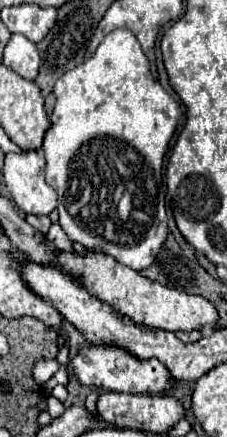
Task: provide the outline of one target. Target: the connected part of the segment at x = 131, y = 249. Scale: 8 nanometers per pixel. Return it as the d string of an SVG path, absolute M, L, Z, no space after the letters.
M126 28L108 32L94 54L54 84L52 94L56 96L56 106L42 150L46 156L46 182L58 194L62 230L88 250L104 252L138 272L148 268L168 234L162 162L180 122L178 102L154 80L138 38Z

